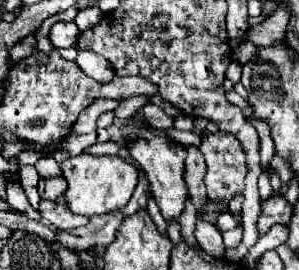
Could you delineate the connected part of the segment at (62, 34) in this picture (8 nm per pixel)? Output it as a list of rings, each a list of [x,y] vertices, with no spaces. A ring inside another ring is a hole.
[[[57,22],[49,32],[49,38],[55,48],[73,46],[77,42],[77,36],[79,36],[79,28],[75,22]]]

